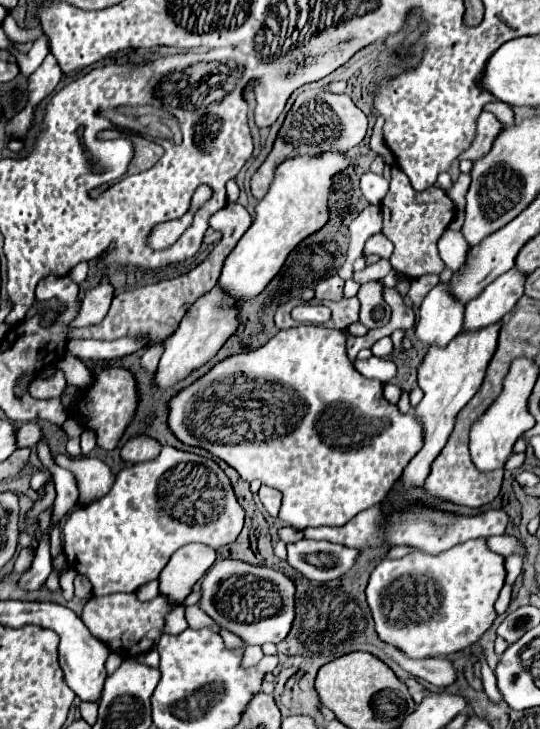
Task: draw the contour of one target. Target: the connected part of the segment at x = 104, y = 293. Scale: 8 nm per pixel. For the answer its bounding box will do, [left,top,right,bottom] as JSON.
[74,285,114,327]

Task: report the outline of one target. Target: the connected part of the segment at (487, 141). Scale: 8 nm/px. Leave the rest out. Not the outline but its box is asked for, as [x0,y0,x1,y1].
[460,111,504,161]

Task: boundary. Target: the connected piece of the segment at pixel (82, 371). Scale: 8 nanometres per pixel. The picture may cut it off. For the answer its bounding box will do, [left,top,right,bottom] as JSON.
[58,355,94,389]

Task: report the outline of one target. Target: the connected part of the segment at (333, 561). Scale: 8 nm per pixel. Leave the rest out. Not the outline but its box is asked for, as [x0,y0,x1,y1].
[288,539,360,583]

